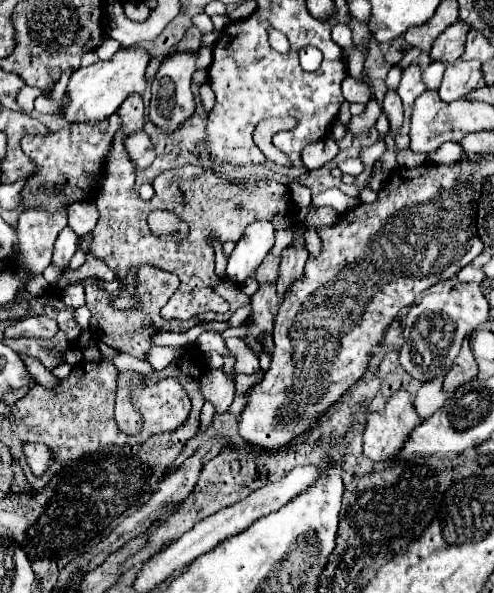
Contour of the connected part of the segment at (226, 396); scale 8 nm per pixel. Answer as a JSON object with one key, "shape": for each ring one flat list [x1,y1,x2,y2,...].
{"shape":[[210,371,204,374,199,381,202,395,213,403,215,413,225,413,227,407,233,403,235,385,233,375,225,375,223,371]]}

